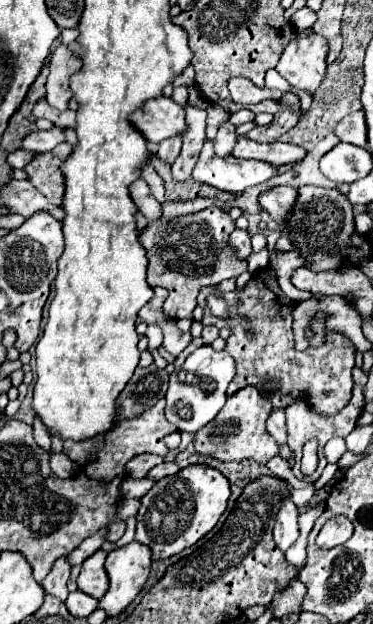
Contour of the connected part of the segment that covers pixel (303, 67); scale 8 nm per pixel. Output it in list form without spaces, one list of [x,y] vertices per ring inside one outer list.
[[[298,37],[296,41],[290,41],[284,49],[276,71],[294,89],[314,95],[326,77],[326,53],[328,43],[324,43],[324,37]]]

